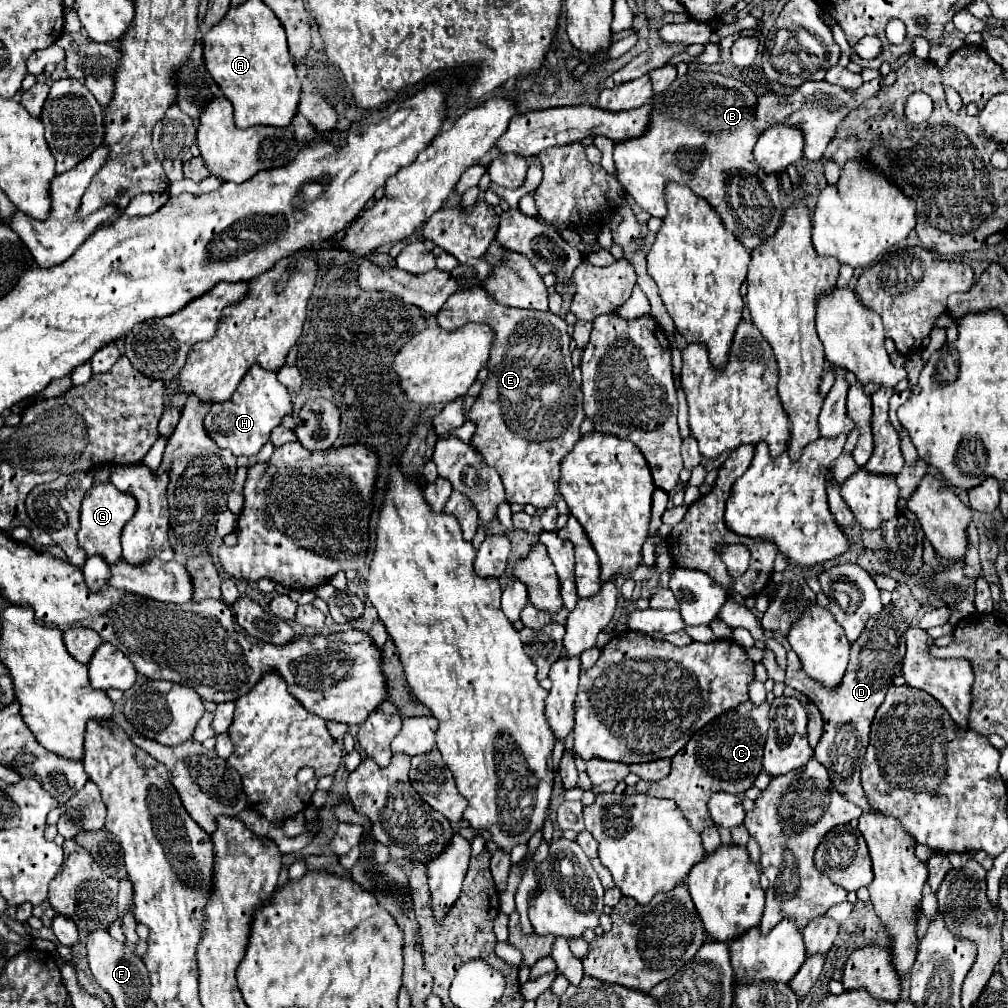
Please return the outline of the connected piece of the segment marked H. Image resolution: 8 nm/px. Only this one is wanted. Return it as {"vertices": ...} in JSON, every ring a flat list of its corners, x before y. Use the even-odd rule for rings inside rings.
{"vertices":[[250,366,232,398,222,404,212,404,204,418,204,428,220,448,234,452,234,456,256,456,268,442,272,428,282,422,282,416,292,412,290,392,278,382,276,376,276,372]]}

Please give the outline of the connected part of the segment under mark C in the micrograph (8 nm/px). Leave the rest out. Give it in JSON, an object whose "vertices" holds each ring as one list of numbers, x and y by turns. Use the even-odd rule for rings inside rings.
{"vertices":[[748,700,742,706,736,706,734,710,726,710,724,714,708,722,704,728,700,728,690,738,690,742,672,758,672,770,666,778,662,778,660,782,640,780,638,784,628,786,626,794,672,798,686,816,688,824,696,832,702,832,712,824,712,818,706,808,710,796,718,790,726,790,730,794,746,792,752,786,754,778,760,774,762,750,768,730,768,708,768,702,754,706]]}

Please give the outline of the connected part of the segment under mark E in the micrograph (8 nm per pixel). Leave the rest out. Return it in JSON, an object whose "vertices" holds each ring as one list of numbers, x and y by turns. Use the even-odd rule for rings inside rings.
{"vertices":[[480,286,452,294,436,318,444,330,456,330,466,322,484,322,496,330,496,340,492,344,488,360,490,378,484,382,480,396,468,412,468,418,476,422,476,434,472,436,470,444,484,456,484,462,488,466,494,466,498,470,506,488,506,502,532,504,538,512,544,510,554,500,554,486,560,476,560,460,580,440,580,424,584,420,582,390,572,378,572,362,568,350,570,336,566,332,564,318,556,314,544,314,540,310,518,310,502,306,494,302,494,298,490,298,490,294,486,294,486,290]]}

